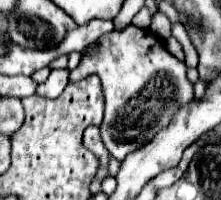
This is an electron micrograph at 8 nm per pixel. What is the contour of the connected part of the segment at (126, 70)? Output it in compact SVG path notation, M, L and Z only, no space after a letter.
M134 25L100 37L96 45L82 55L80 65L70 71L70 81L80 81L92 73L100 77L104 93L104 121L100 123L100 137L110 155L118 161L146 145L172 121L180 105L194 99L194 85L186 79L186 65L170 55L164 42L158 41L148 29Z

